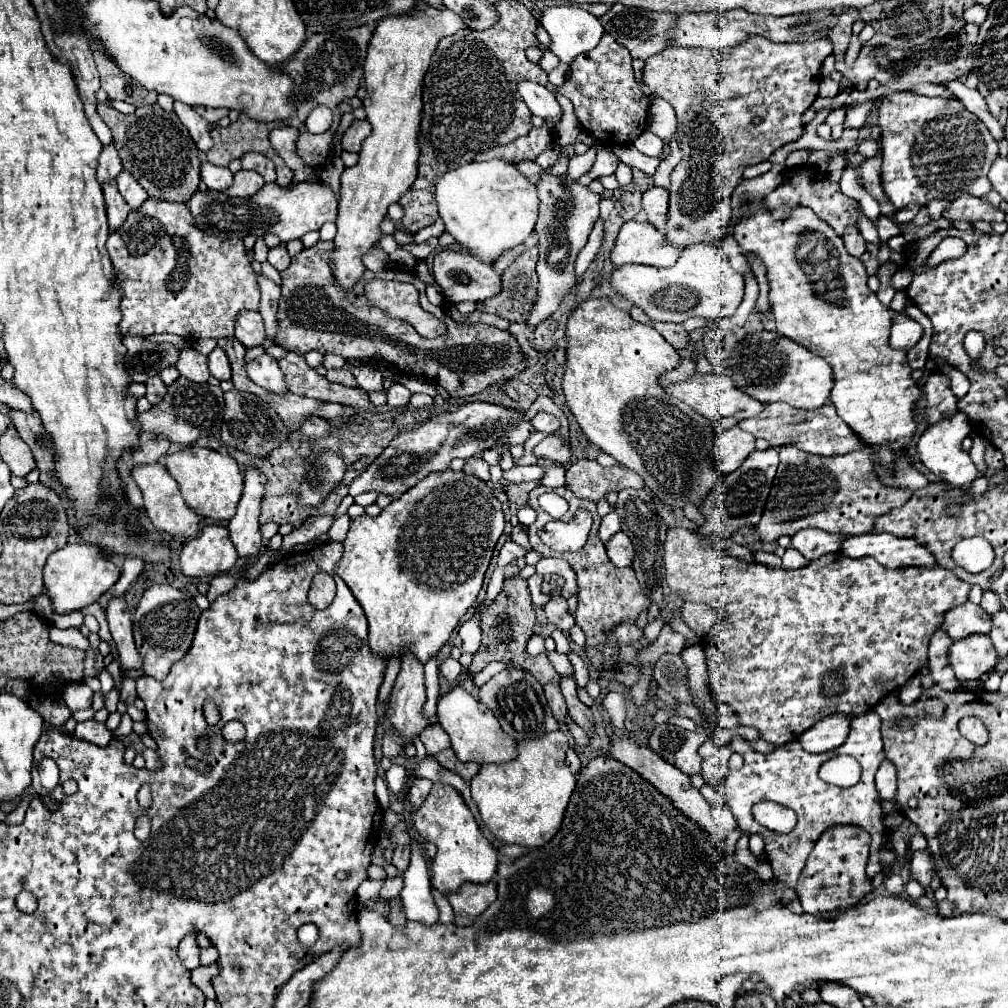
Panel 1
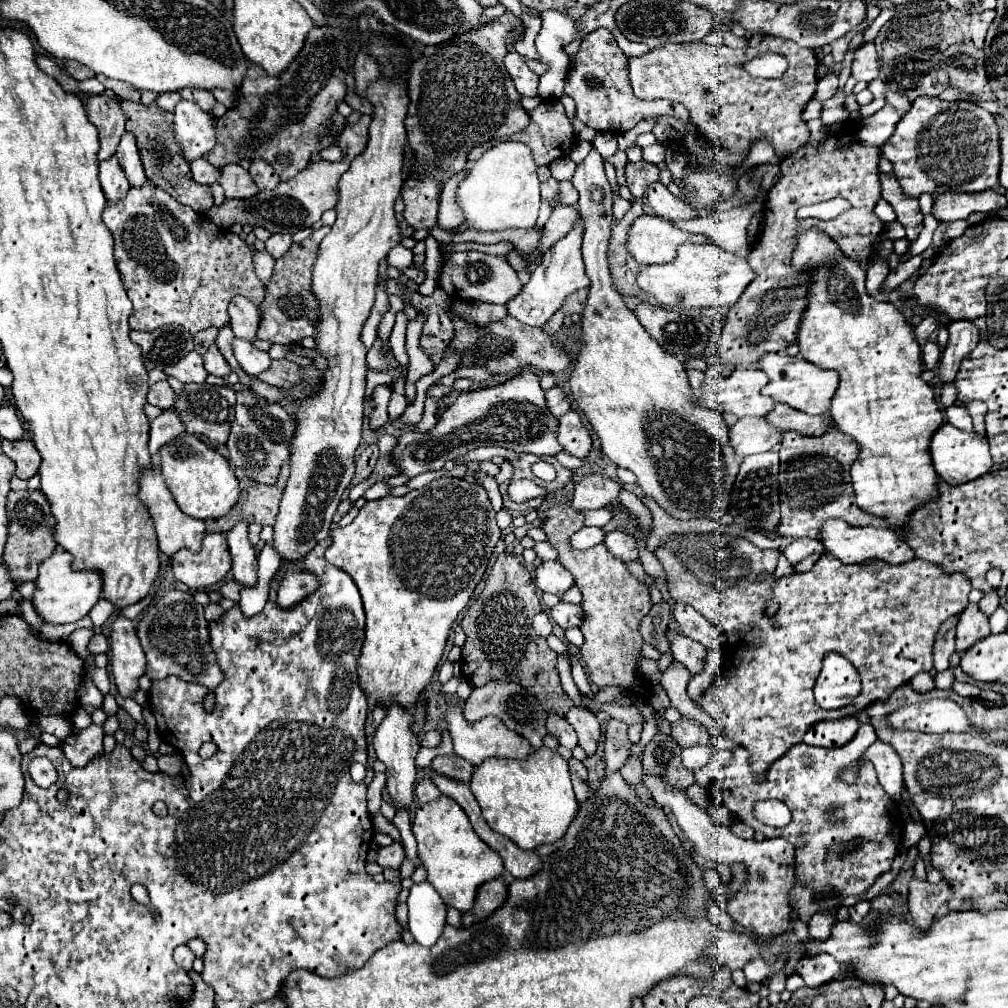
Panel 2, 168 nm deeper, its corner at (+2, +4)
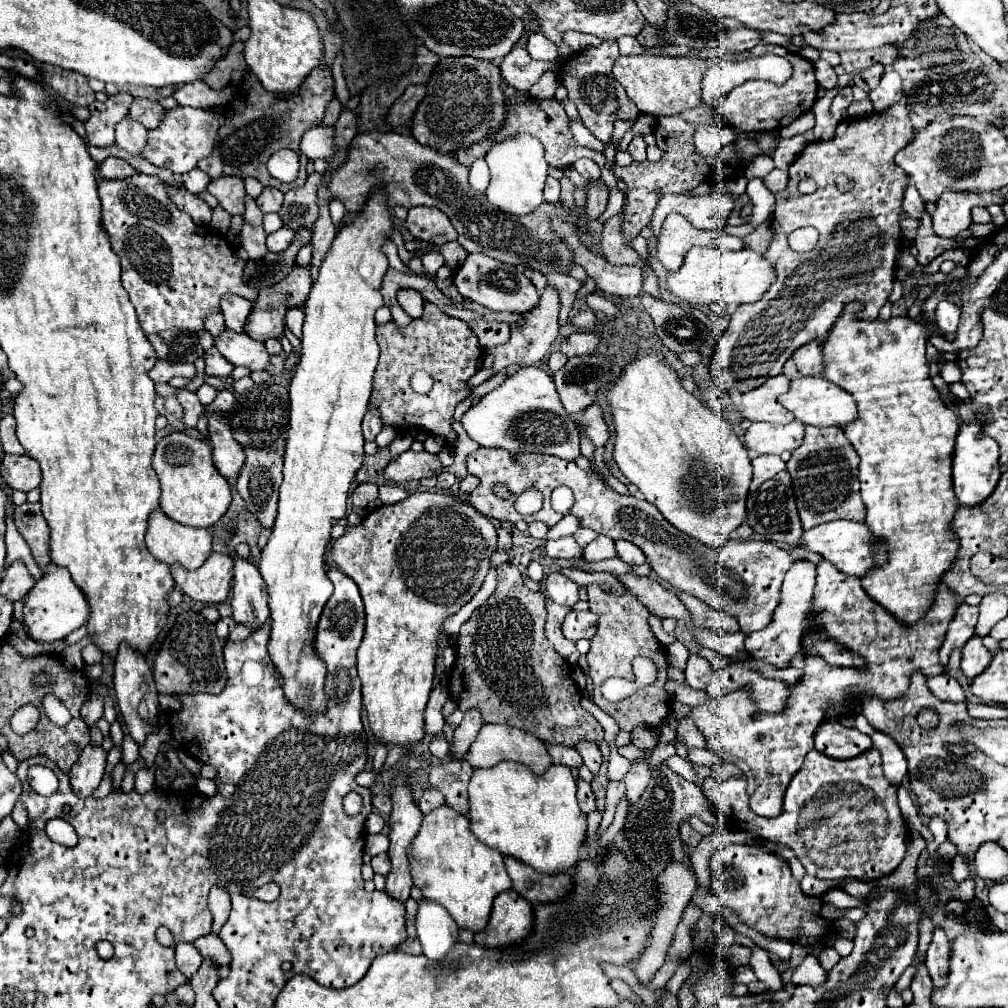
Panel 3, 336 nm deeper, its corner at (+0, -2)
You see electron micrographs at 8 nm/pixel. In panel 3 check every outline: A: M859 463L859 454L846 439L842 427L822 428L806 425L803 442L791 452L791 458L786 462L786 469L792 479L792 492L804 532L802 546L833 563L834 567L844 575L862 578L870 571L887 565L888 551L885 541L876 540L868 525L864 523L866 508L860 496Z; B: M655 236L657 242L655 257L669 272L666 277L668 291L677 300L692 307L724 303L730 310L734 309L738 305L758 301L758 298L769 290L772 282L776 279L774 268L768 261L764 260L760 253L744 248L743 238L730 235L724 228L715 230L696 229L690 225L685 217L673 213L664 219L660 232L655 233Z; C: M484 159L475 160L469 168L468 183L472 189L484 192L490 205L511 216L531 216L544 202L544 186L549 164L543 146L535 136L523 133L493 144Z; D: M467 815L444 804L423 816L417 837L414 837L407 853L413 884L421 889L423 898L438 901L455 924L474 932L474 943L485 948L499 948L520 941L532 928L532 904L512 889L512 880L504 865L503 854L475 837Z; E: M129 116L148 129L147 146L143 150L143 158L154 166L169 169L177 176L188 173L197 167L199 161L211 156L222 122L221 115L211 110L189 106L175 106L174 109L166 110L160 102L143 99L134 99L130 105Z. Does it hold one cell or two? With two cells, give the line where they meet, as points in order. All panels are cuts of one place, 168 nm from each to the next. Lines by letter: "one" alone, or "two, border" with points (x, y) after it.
A: two, border (863, 523), (855, 520), (836, 519), (821, 522), (804, 532)
B: two, border (743, 248), (732, 249), (695, 245), (684, 255), (679, 268), (669, 272)
C: two, border (484, 159), (489, 171), (489, 181), (486, 189), (483, 191)
D: two, border (511, 888), (501, 891), (492, 900), (485, 927), (474, 932)
E: two, border (166, 110), (159, 124), (148, 131)

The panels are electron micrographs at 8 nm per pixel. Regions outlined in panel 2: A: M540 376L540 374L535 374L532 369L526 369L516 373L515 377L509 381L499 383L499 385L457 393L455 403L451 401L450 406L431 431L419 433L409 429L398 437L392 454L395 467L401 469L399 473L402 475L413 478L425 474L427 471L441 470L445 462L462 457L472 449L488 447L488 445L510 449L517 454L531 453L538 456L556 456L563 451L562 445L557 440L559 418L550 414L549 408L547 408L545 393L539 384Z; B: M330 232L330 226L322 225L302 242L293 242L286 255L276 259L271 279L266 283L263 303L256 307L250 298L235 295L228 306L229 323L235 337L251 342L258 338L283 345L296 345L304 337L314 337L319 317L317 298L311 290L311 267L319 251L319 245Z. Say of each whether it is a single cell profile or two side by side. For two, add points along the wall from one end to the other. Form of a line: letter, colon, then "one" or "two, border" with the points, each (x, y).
A: one
B: two, border (258, 307), (260, 318), (255, 334), (256, 337)

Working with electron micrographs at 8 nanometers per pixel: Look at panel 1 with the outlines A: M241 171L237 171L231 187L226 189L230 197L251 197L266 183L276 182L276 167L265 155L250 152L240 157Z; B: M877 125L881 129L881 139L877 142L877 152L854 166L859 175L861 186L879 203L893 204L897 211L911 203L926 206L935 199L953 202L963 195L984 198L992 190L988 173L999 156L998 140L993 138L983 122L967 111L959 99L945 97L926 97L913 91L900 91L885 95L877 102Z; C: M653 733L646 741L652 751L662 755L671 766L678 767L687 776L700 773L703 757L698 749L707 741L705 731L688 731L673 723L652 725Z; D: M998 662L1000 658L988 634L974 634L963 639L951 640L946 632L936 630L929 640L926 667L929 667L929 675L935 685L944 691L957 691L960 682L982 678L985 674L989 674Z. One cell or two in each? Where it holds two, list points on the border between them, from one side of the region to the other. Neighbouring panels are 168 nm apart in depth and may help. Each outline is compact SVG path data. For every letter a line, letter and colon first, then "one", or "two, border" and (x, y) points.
A: two, border (242, 169), (254, 170), (266, 182)
B: two, border (880, 140), (882, 147), (879, 174), (880, 187), (889, 201)
C: one
D: two, border (952, 640), (947, 648), (946, 655), (951, 670), (960, 681)

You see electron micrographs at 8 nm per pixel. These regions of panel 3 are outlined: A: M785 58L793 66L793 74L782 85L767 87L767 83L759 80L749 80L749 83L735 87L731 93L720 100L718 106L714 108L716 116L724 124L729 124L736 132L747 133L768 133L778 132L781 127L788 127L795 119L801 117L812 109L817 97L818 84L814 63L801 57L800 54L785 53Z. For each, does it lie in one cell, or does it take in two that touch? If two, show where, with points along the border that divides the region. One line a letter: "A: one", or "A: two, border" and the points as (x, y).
A: one

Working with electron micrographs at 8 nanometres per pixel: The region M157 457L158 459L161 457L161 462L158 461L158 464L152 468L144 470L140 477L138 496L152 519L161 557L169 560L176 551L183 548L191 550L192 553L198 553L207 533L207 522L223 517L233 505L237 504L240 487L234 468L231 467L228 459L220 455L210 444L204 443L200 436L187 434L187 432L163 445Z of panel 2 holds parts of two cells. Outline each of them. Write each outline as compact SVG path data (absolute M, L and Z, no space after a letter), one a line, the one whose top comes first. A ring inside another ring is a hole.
M184 432L163 445L157 457L158 459L161 457L158 464L165 484L185 515L209 522L223 517L233 505L237 504L240 487L234 468L228 459L220 455L210 444L204 443L200 436Z
M159 464L144 470L144 473L142 473L138 496L140 501L145 504L148 515L152 519L156 541L163 559L169 560L176 551L180 551L183 548L191 550L192 553L198 553L200 551L203 538L205 538L207 533L207 521L189 517L179 509L179 506L175 503L175 499L173 499L173 495L171 495L171 492L169 492L165 484L165 479L163 474L161 474Z

